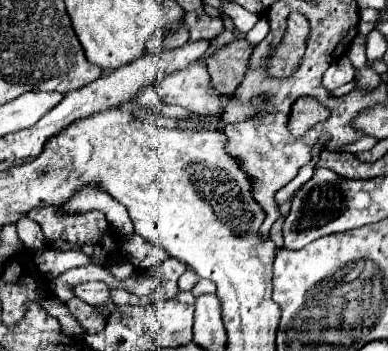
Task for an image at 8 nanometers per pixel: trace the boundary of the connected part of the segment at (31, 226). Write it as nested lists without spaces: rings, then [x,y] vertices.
[[[20,218],[16,222],[16,232],[18,232],[18,238],[22,240],[22,244],[26,248],[32,248],[32,250],[42,250],[44,248],[42,230],[32,218]]]

